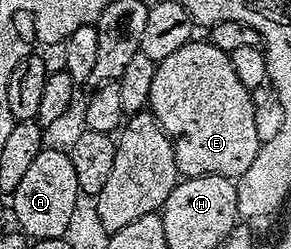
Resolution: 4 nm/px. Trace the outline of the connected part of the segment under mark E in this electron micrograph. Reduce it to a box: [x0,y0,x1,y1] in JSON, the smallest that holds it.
[148,39,260,178]

